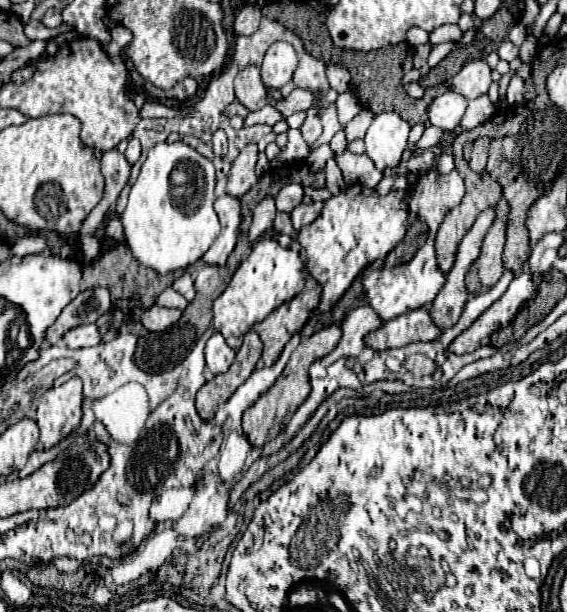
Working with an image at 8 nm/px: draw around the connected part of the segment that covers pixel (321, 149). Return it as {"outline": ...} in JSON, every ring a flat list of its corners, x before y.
{"outline":[[322,144,322,146,318,146,318,148,314,148,314,150,310,152,308,162,314,162,314,172,318,172,318,170,324,168,324,164,326,164,326,160,328,160,330,156,334,156,334,152,330,150,330,144]]}

